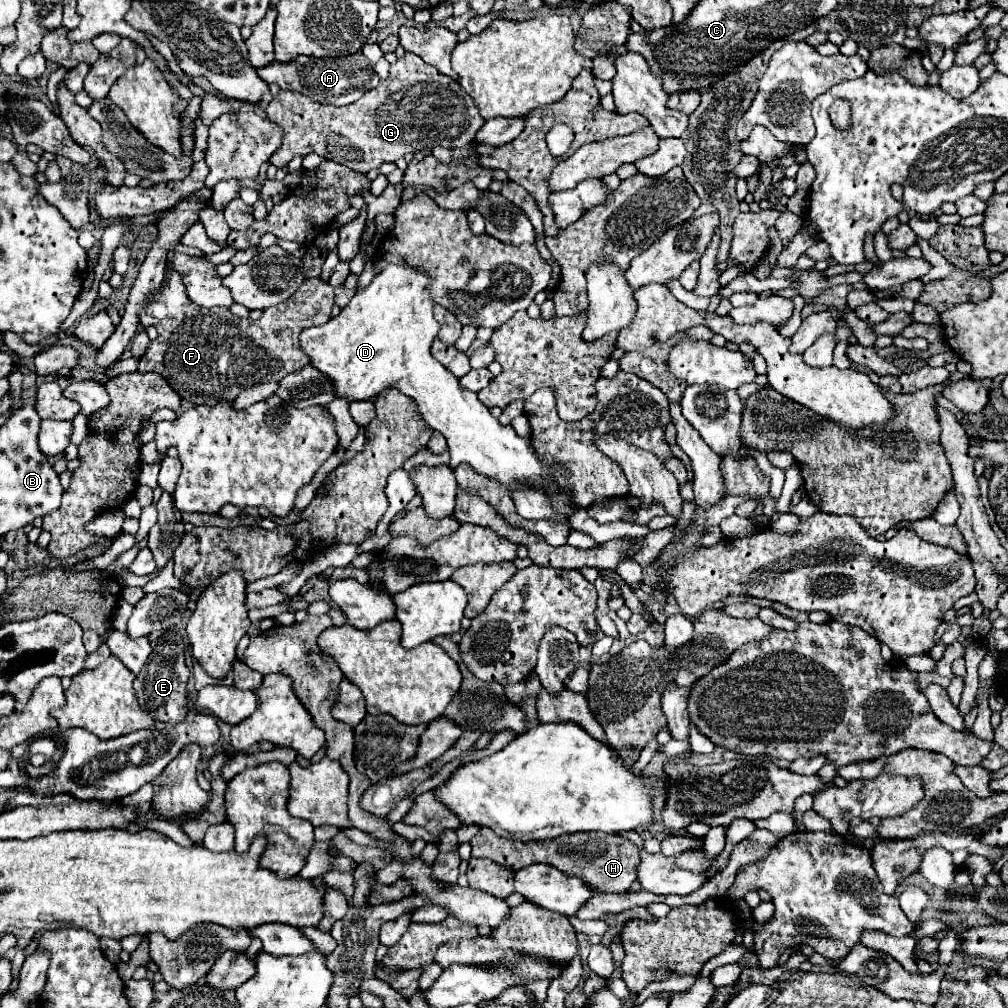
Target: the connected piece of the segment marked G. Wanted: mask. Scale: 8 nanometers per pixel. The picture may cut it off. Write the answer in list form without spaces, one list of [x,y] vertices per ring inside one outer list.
[[[406,52],[404,58],[396,60],[390,66],[390,76],[386,80],[382,80],[374,90],[368,90],[360,100],[348,106],[324,106],[312,102],[300,92],[278,92],[264,112],[270,122],[280,124],[280,128],[284,128],[282,146],[276,150],[276,154],[270,156],[270,164],[284,168],[294,156],[306,156],[310,152],[316,152],[326,160],[344,164],[362,174],[366,174],[370,168],[378,168],[384,162],[396,162],[408,152],[430,152],[434,146],[450,150],[462,148],[474,140],[474,134],[484,124],[472,98],[460,88],[456,80],[440,74],[434,66],[424,64],[420,56],[414,56],[410,52]]]

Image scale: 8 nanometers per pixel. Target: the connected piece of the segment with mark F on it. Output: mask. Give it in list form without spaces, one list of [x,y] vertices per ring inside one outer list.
[[[168,272],[164,276],[162,286],[148,296],[148,302],[138,312],[138,318],[144,326],[154,326],[158,330],[156,340],[150,342],[146,354],[140,358],[140,372],[160,372],[162,378],[170,384],[172,390],[180,394],[182,400],[188,400],[192,404],[208,404],[214,406],[220,400],[234,400],[240,390],[280,380],[286,374],[298,372],[308,364],[308,356],[300,350],[298,336],[304,328],[318,326],[330,320],[330,310],[334,306],[334,288],[328,282],[322,282],[320,278],[304,280],[304,284],[284,302],[276,308],[266,308],[260,316],[260,320],[252,322],[250,318],[238,318],[228,308],[200,308],[198,304],[192,304],[184,292],[184,284],[180,274]]]

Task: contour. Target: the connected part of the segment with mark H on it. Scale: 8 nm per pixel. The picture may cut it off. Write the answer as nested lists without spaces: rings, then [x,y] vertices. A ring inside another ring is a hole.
[[[482,828],[472,840],[472,856],[474,858],[488,858],[502,866],[512,868],[514,872],[526,868],[530,864],[542,862],[558,868],[568,876],[582,878],[584,884],[594,888],[598,894],[620,894],[626,892],[632,882],[636,880],[636,866],[638,846],[624,836],[606,836],[604,832],[576,832],[568,836],[558,836],[556,840],[542,840],[542,842],[518,842],[496,836],[490,828]]]

